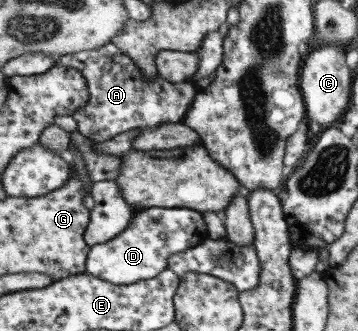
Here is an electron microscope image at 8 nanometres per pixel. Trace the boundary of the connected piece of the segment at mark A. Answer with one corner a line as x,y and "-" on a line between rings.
218,31
205,34
199,48
194,50
198,56
194,76
180,83
166,81
159,75
155,75
153,80
143,80
142,72
132,62
131,57
121,53
110,42
96,49
57,57
52,66
74,68
83,76
87,86
87,102
71,114
76,122
76,131
89,140
101,142
133,128
153,128
161,123
181,122
196,97
198,86
195,78
205,78
214,72
221,62
222,39

